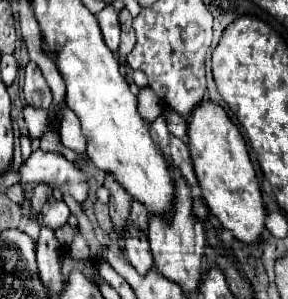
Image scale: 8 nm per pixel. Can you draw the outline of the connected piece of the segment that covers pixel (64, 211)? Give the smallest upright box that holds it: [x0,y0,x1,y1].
[37,201,69,229]

